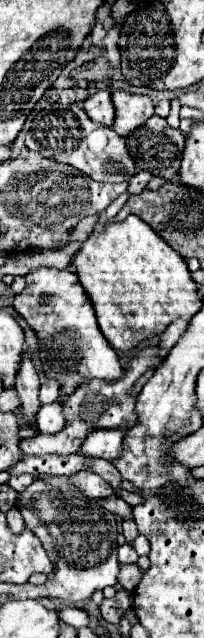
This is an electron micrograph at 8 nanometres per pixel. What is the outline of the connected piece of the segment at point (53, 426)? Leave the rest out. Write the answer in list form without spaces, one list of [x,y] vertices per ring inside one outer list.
[[[58,402],[52,404],[44,404],[38,414],[36,414],[36,426],[42,434],[54,434],[58,430],[62,430],[64,426],[64,416],[62,416],[62,408]]]

